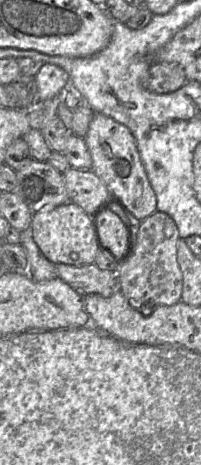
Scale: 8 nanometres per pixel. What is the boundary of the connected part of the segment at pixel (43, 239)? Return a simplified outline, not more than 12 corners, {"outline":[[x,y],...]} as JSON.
{"outline":[[70,201],[33,213],[53,264],[92,264],[100,250],[88,213]]}

